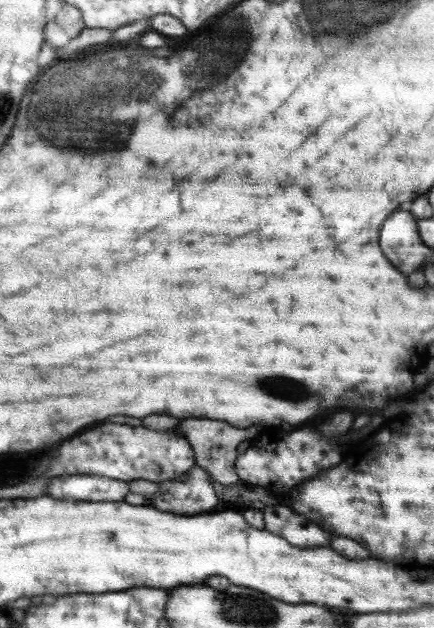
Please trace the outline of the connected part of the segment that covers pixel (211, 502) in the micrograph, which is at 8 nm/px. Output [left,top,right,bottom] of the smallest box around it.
[147,465,218,517]

